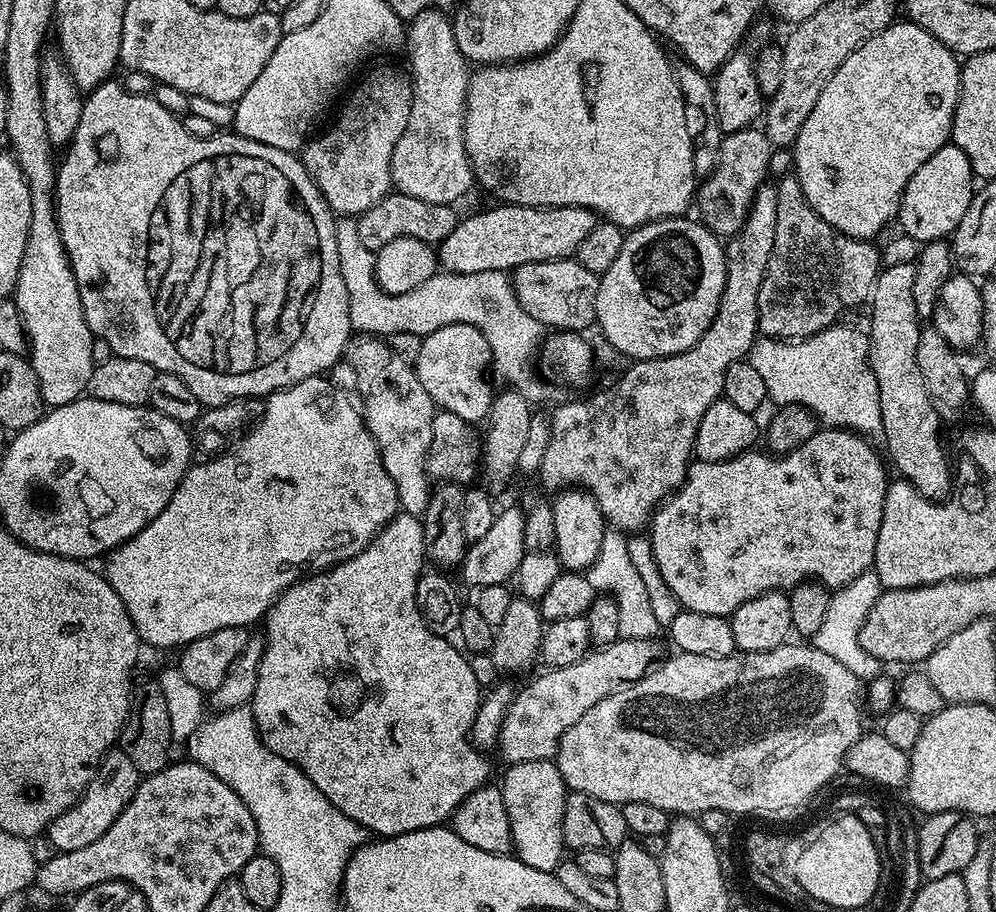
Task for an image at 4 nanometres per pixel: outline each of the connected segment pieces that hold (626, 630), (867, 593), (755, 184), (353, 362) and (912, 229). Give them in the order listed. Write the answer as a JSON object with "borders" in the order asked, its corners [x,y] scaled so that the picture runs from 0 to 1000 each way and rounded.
{"borders":[[[[621,581],[607,582],[604,599],[600,602],[600,612],[588,625],[592,643],[596,643],[599,650],[614,654],[620,660],[620,691],[629,702],[659,702],[665,693],[660,675],[653,664],[652,650],[644,630],[636,620],[630,598],[632,589]]],[[[878,625],[857,634],[857,638],[853,638],[848,645],[838,646],[835,649],[833,669],[829,669],[829,678],[825,678],[825,686],[821,686],[817,698],[818,711],[825,713],[825,717],[833,717],[833,721],[840,726],[845,726],[845,730],[849,730],[849,735],[853,735],[853,739],[857,739],[865,748],[877,746],[886,737],[886,726],[869,717],[869,713],[865,713],[863,707],[865,682],[869,682],[869,673],[873,673],[885,648],[884,635]]],[[[762,139],[747,140],[744,145],[732,145],[723,160],[721,182],[712,193],[706,194],[701,206],[703,237],[707,249],[724,261],[734,261],[746,248],[751,238],[759,209],[768,201],[771,174],[777,170],[771,148]]],[[[365,366],[350,376],[341,389],[339,398],[331,406],[331,412],[338,424],[344,425],[358,436],[369,474],[378,482],[388,518],[392,520],[393,527],[400,537],[403,560],[407,565],[425,567],[434,541],[429,508],[438,446],[432,432],[424,423],[424,419],[421,419],[415,400],[405,395],[395,384],[389,372]]],[[[953,156],[946,159],[938,169],[934,169],[934,173],[930,173],[930,178],[926,178],[926,182],[922,182],[918,195],[910,200],[902,234],[903,253],[923,264],[925,269],[955,260],[976,220],[976,197],[978,190],[974,173],[970,173],[961,158]]]]}

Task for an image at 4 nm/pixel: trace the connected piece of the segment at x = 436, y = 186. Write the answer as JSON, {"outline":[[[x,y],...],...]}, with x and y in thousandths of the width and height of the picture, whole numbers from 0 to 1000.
{"outline":[[[431,11],[425,13],[413,23],[408,31],[408,48],[414,52],[414,75],[412,73],[412,87],[414,90],[414,115],[412,116],[412,129],[408,134],[408,143],[404,143],[404,151],[400,151],[400,160],[396,160],[396,169],[392,178],[394,188],[394,206],[404,213],[412,213],[412,217],[424,217],[424,221],[433,224],[457,225],[470,211],[470,205],[475,205],[476,194],[474,192],[474,180],[470,177],[470,166],[466,159],[466,113],[470,106],[470,90],[472,87],[472,70],[460,55],[460,46],[456,42],[454,22],[445,12]]]}

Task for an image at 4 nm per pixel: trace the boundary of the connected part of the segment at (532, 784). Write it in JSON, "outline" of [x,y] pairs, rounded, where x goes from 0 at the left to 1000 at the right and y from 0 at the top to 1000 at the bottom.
{"outline":[[[557,832],[511,838],[505,844],[506,856],[501,856],[500,863],[504,879],[508,879],[514,934],[528,950],[536,950],[536,954],[557,957],[568,939],[566,885],[572,867],[566,860]]]}

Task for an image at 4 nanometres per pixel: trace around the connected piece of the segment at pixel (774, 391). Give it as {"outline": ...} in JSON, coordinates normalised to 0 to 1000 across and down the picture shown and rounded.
{"outline":[[[836,357],[807,373],[760,372],[753,398],[769,418],[771,439],[779,445],[812,447],[824,466],[849,469],[867,480],[887,479],[884,429],[871,400],[871,371],[859,360]]]}

